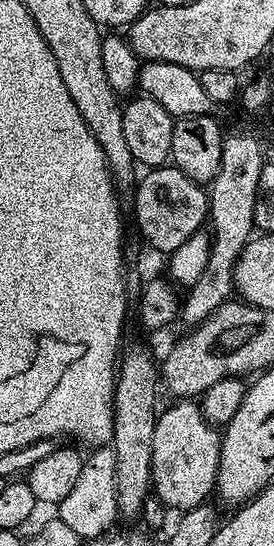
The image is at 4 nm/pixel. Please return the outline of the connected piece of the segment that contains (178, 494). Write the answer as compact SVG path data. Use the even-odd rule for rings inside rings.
M175 401L168 411L160 410L153 429L153 465L151 485L154 498L160 499L172 512L182 513L208 502L215 491L219 472L221 431L203 416L202 406L195 401Z

